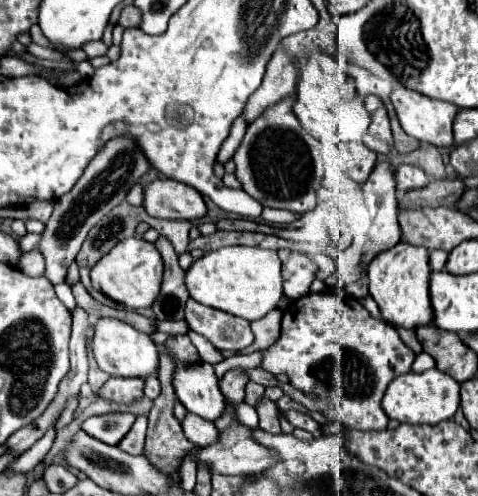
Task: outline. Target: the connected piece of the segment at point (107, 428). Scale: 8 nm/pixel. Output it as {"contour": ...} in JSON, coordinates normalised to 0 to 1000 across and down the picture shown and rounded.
{"contour":[[[215,835],[182,843],[174,851],[174,867],[186,879],[241,899],[270,871],[278,851],[282,851],[278,835]]]}

